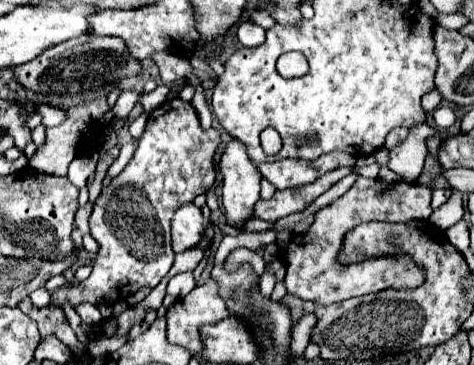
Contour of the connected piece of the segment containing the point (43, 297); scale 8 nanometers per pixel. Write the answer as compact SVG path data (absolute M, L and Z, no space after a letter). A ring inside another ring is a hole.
M47 288L35 290L35 292L31 294L31 300L33 300L33 304L35 304L35 306L39 306L39 308L47 308L47 306L51 304L51 296L49 296Z

